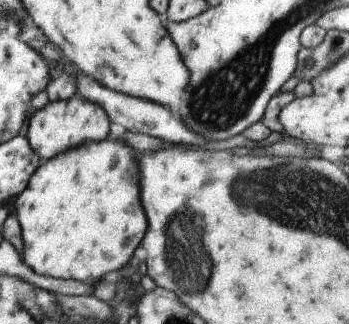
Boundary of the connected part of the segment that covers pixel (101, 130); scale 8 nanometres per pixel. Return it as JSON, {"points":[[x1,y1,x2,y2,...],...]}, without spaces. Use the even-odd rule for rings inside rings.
{"points":[[79,95,71,97,68,101,51,102,37,110,29,121,28,139,31,150,43,162,54,159,57,155,65,154,68,150,77,150,84,144,93,141,99,143,109,137,109,119,101,107,93,107]]}

